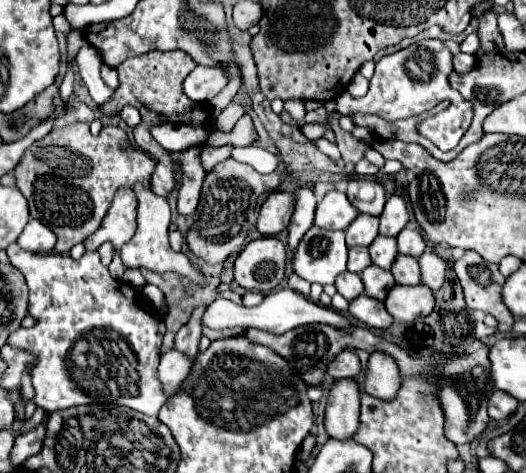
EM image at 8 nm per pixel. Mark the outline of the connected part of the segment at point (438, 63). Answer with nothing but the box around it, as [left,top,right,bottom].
[335,40,457,120]

